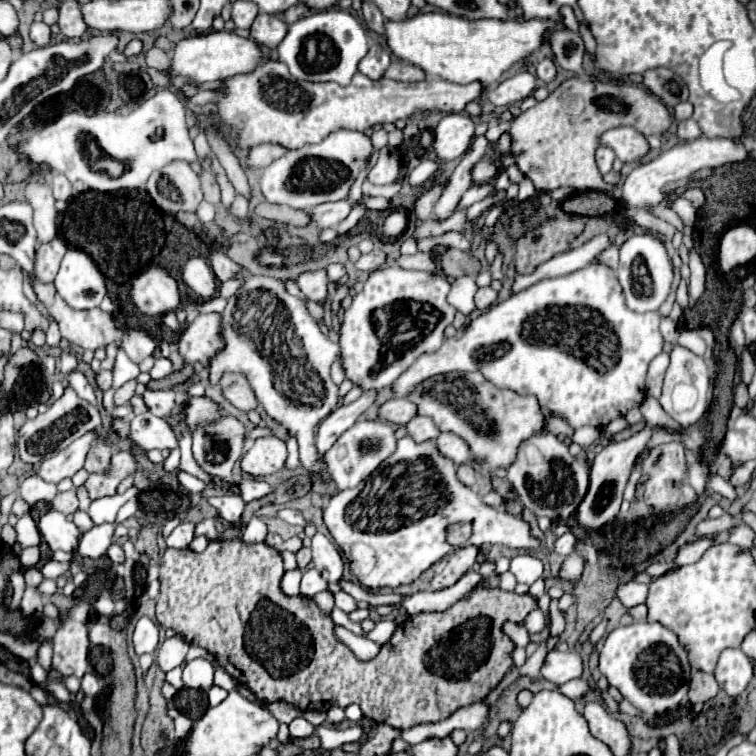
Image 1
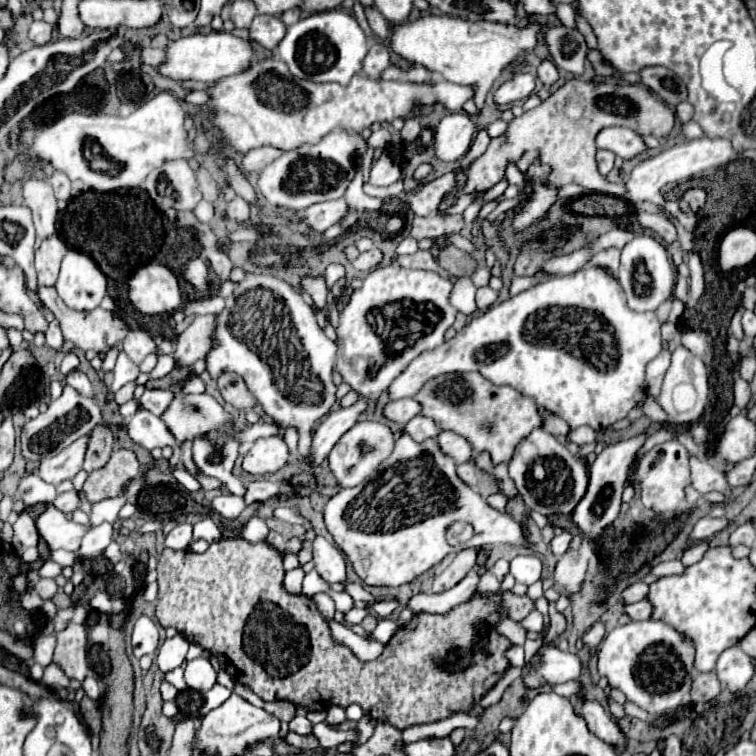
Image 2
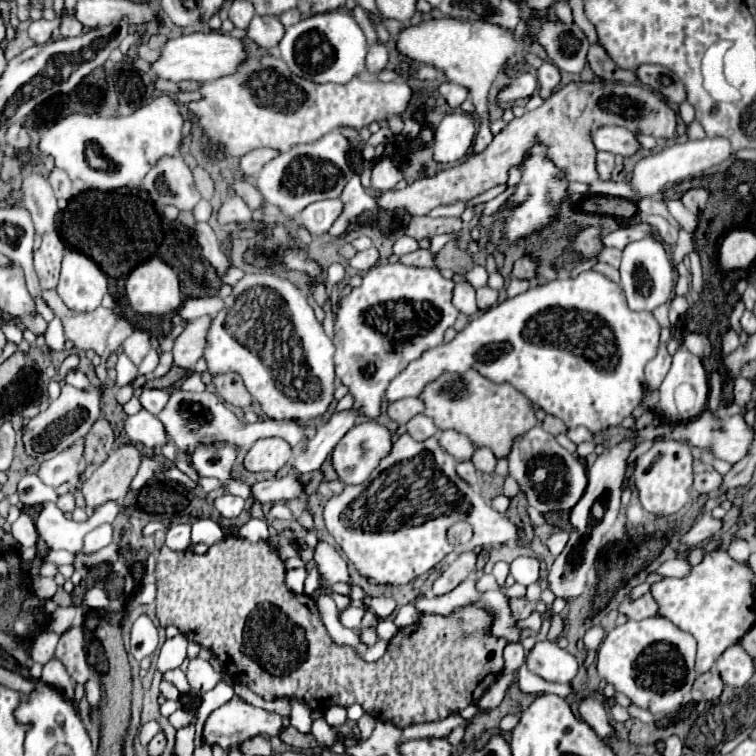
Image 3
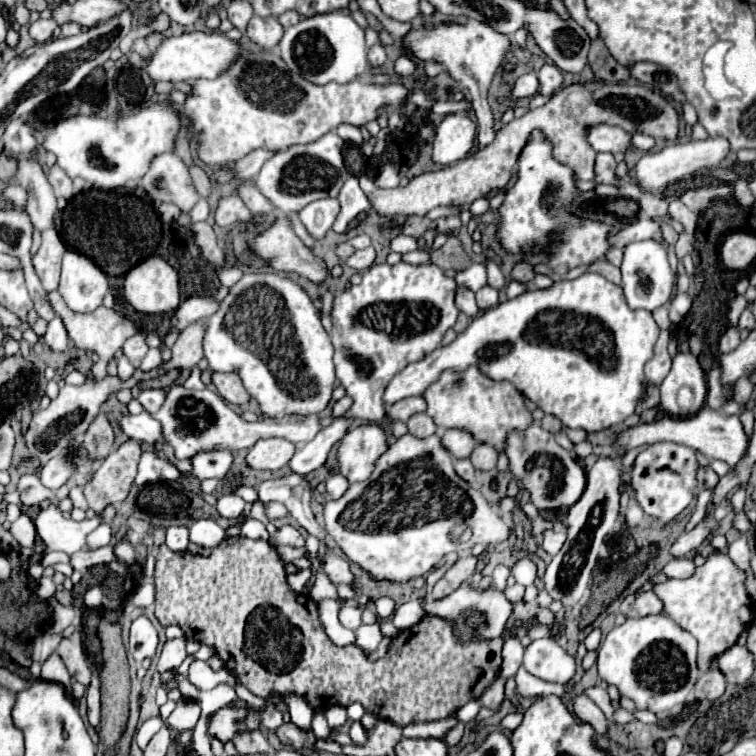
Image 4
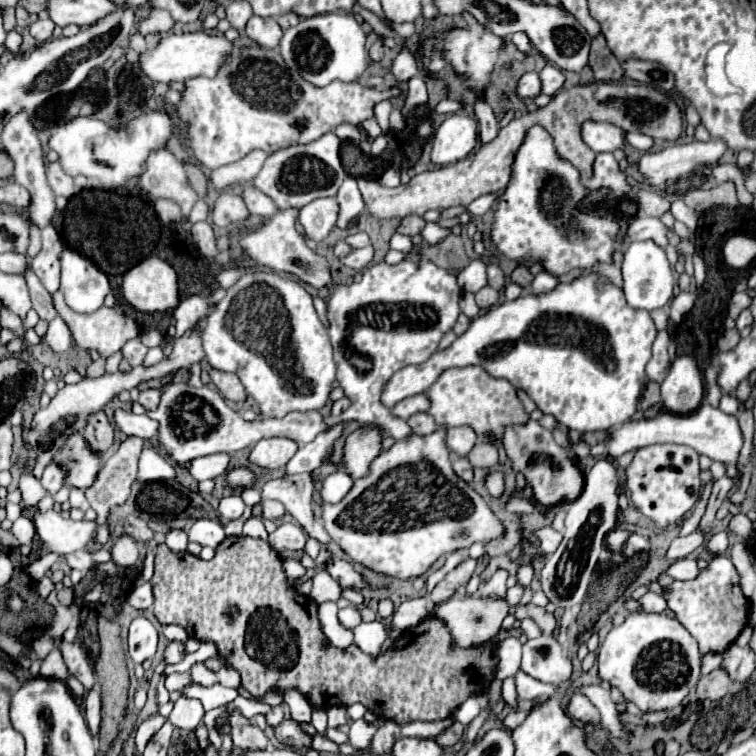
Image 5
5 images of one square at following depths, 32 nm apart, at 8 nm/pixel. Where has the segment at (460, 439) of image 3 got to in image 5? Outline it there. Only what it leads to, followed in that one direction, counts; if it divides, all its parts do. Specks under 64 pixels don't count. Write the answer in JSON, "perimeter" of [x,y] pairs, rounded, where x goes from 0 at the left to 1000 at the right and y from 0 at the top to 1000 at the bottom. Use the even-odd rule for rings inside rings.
{"perimeter":[[[606,563],[606,566],[595,566],[593,574],[590,574],[590,587],[593,593],[606,601],[606,603],[616,603],[627,587],[630,587],[632,577],[624,566],[616,566],[616,563]]]}

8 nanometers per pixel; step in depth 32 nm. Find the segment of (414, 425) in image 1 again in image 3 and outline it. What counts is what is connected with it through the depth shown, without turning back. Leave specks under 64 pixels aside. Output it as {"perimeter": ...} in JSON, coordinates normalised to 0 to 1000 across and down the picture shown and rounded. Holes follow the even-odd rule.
{"perimeter":[[[550,548],[550,550],[537,561],[537,569],[540,569],[540,574],[542,574],[548,582],[563,582],[563,579],[579,574],[577,561],[574,561],[566,550],[561,550],[561,548]]]}

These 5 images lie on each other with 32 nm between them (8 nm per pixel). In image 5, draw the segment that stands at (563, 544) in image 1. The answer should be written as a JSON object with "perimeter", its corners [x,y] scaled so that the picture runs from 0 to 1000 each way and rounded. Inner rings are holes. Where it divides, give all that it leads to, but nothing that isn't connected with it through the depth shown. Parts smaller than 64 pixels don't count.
{"perimeter":[[[720,696],[720,698],[709,701],[706,709],[712,712],[712,725],[714,725],[720,733],[730,733],[730,730],[735,728],[735,722],[741,720],[741,714],[743,714],[743,706],[735,704],[735,701],[730,701],[728,696]]]}

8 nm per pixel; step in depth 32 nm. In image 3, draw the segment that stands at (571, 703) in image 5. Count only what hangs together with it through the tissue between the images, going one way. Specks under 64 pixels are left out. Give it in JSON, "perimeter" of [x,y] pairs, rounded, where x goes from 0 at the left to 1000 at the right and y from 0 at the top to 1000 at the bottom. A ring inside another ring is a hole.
{"perimeter":[[[772,921],[765,929],[765,942],[767,950],[783,960],[783,966],[794,974],[794,976],[810,976],[810,960],[804,952],[804,942],[783,923]]]}

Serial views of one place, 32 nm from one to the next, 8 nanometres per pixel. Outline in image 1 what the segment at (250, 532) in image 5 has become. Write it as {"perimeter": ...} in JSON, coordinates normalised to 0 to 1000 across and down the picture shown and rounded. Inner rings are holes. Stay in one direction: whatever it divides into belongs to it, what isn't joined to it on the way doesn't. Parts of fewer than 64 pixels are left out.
{"perimeter":[[[333,685],[325,696],[323,696],[323,701],[320,701],[320,714],[323,717],[336,717],[336,720],[341,720],[341,717],[347,717],[349,712],[352,712],[352,706],[354,706],[354,698],[352,698],[352,693],[344,688],[344,685]]]}

